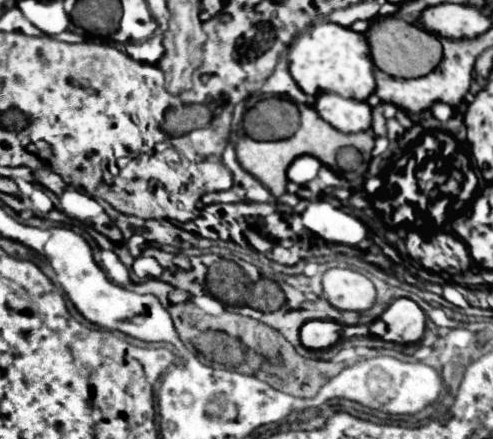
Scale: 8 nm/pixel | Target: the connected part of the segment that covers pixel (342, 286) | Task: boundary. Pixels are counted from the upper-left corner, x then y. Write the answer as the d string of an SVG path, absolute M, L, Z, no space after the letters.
M331 268L323 274L323 294L339 310L369 310L375 302L373 282L357 270Z

